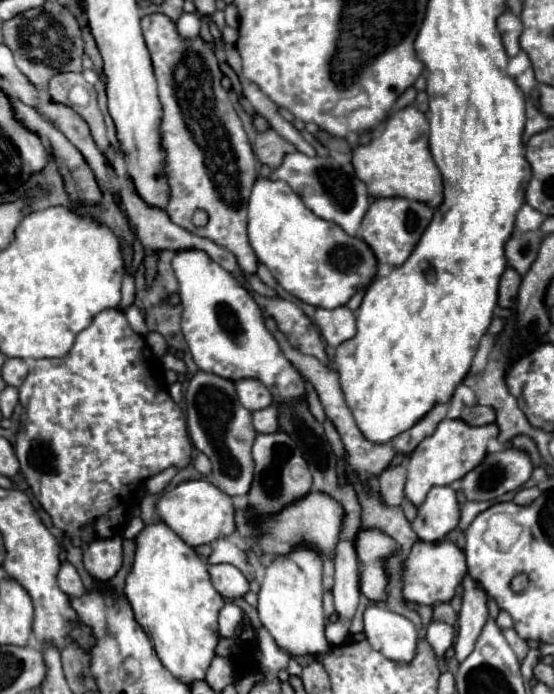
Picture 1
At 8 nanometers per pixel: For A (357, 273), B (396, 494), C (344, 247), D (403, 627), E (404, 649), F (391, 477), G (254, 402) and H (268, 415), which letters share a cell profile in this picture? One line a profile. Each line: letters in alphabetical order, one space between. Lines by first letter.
A C
B F
D E
G
H

